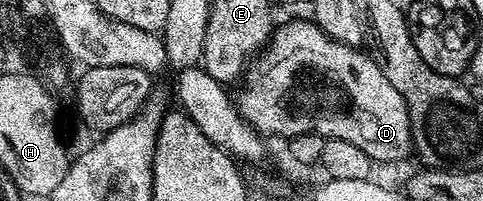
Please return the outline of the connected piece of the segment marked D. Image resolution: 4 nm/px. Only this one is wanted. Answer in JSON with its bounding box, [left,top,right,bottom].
[234,19,411,164]

